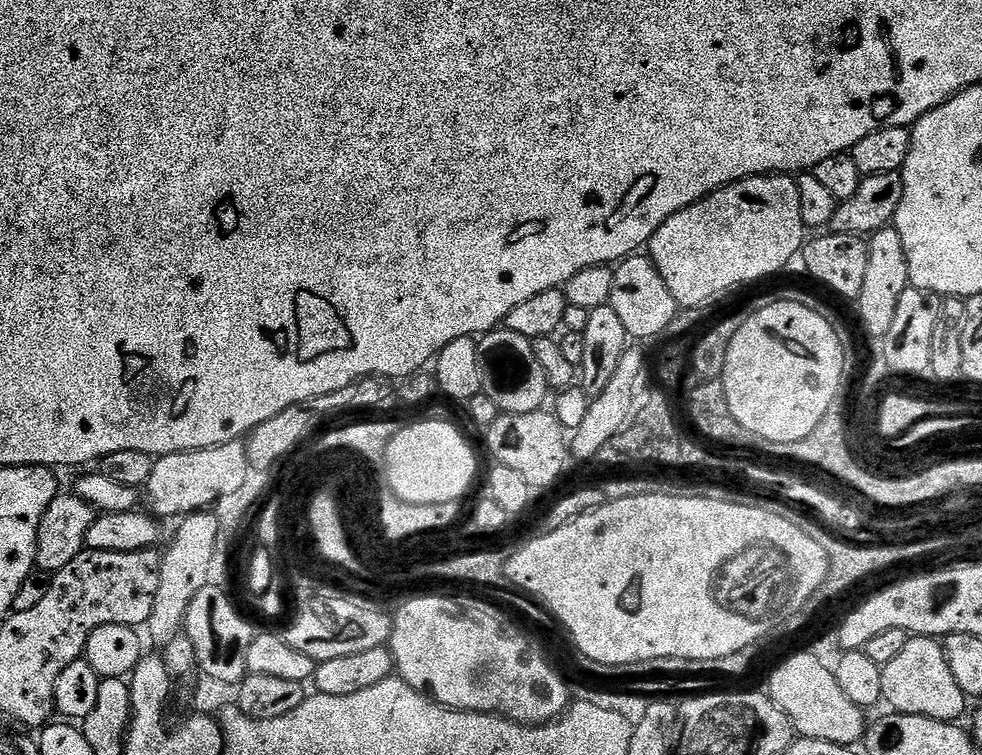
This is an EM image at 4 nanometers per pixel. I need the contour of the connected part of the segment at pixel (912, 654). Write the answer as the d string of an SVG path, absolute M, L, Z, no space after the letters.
M927 636L909 639L902 654L898 654L898 658L883 669L882 690L886 704L892 707L889 709L905 716L925 716L945 722L961 719L959 716L964 712L966 697L958 682L954 682L954 674L950 674L950 666L939 639Z

